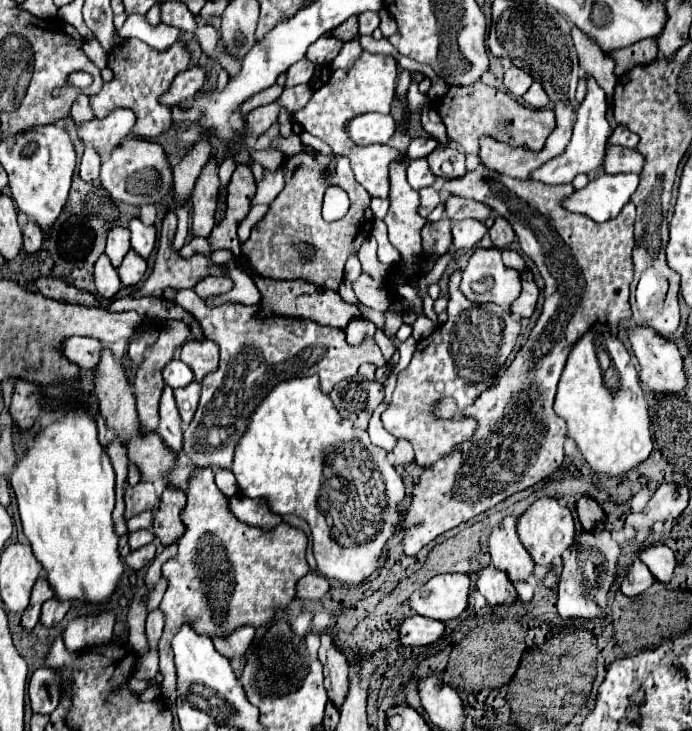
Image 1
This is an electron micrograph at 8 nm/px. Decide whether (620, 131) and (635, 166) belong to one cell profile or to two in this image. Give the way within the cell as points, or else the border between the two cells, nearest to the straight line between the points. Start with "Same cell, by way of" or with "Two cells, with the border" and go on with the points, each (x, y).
Two cells, with the border (608, 143), (611, 143), (612, 145), (619, 145), (625, 148), (635, 149)

